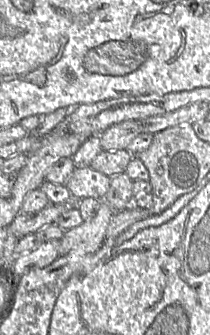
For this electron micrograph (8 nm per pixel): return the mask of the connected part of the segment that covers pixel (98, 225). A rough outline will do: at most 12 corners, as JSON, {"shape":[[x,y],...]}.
{"shape":[[102,200],[94,217],[65,231],[59,256],[95,253],[115,212]]}

